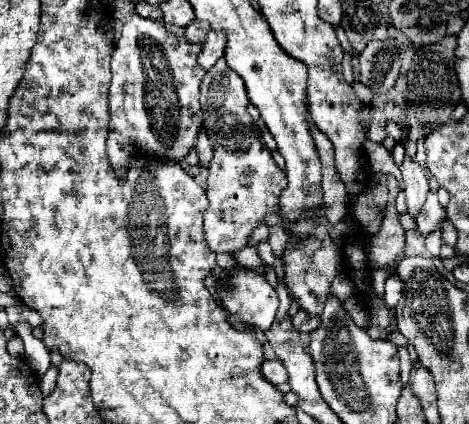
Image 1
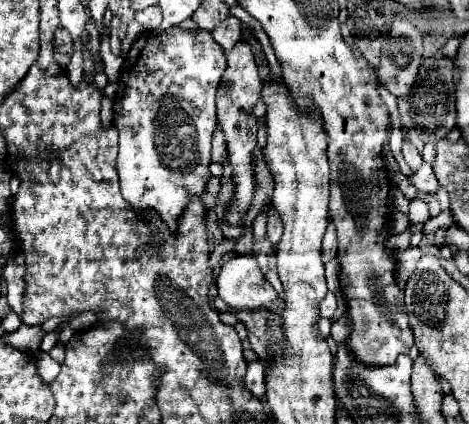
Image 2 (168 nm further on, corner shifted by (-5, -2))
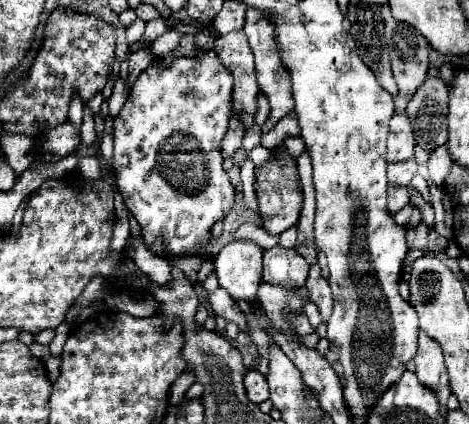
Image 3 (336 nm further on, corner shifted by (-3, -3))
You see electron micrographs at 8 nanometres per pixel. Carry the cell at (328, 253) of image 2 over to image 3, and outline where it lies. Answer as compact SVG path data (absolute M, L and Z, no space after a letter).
M320 264L310 266L310 276L306 280L306 290L308 290L310 300L318 306L322 322L326 322L330 318L330 312L332 312L332 292L330 292L330 284L322 278Z

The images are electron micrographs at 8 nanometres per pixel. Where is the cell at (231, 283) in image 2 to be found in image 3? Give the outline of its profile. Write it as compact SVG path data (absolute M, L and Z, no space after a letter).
M234 240L218 252L214 260L214 272L220 286L234 300L256 298L258 286L262 282L262 254L264 248L248 240Z

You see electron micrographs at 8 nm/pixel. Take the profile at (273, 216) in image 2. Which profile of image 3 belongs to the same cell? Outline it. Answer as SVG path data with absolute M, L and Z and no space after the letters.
M284 150L284 164L262 164L260 168L256 168L254 176L254 192L258 198L258 214L262 218L262 226L270 234L282 234L298 222L302 210L302 184L298 178L296 160Z

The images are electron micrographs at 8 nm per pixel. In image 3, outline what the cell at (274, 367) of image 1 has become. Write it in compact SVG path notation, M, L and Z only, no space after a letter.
M248 370L246 372L244 386L246 386L246 394L248 394L250 402L254 402L254 404L260 404L260 402L268 400L268 396L270 396L268 382L258 370Z

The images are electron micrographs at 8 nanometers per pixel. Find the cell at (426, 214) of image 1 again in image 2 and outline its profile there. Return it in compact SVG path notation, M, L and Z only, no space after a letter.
M412 199L410 201L410 213L408 213L408 217L410 217L412 223L428 223L432 219L428 203L424 203L420 199Z

